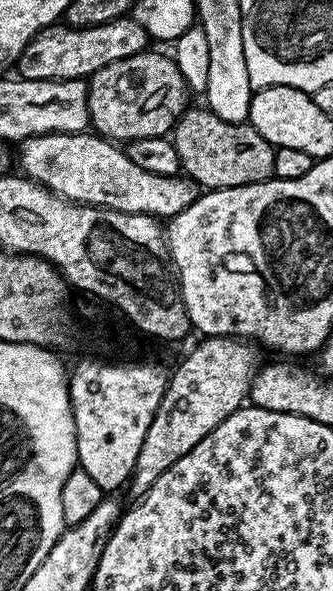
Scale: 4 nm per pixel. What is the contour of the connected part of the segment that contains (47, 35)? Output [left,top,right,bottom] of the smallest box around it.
[16,18,148,80]

